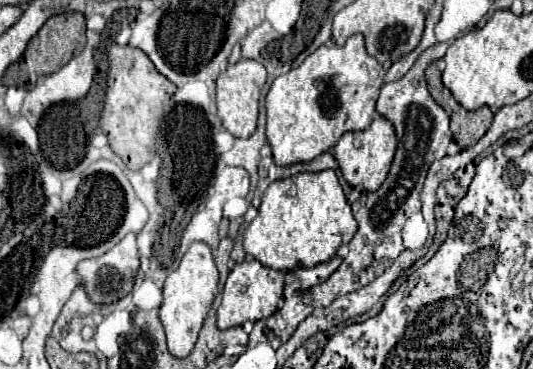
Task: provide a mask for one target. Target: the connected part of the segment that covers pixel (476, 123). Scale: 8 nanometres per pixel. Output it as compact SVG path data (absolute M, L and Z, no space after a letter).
M431 64L425 70L425 78L427 78L429 92L431 92L433 100L451 118L451 132L453 132L455 142L461 146L461 150L467 150L467 148L475 146L477 140L491 128L493 112L487 106L479 108L477 112L463 110L463 106L459 106L459 102L455 102L451 92L443 86L441 72L439 72L439 68L435 64Z

